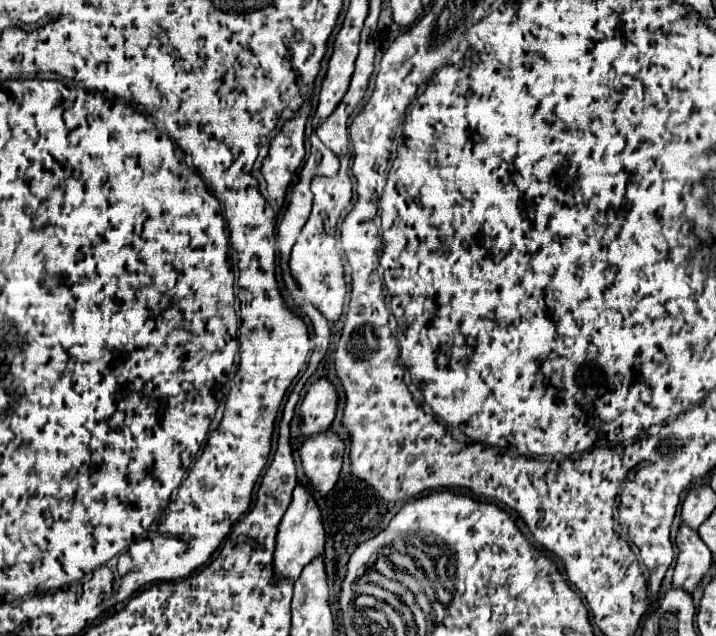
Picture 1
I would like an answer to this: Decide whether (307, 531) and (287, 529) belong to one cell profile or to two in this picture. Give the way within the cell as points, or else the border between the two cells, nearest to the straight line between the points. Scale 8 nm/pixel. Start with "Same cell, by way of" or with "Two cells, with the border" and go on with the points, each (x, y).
Same cell, by way of (295, 536)

